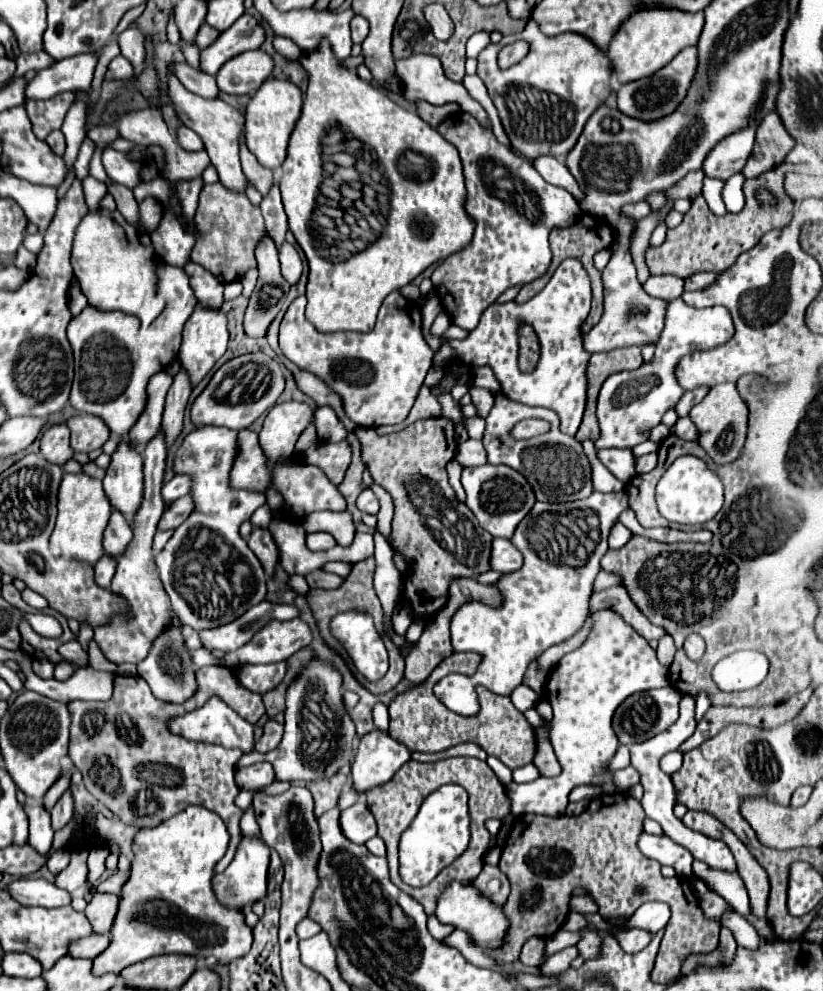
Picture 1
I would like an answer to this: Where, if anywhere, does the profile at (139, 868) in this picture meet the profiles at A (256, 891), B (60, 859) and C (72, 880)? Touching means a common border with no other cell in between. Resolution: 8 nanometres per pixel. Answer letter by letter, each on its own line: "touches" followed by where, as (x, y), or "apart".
A: touches (219, 899)
B: apart
C: apart

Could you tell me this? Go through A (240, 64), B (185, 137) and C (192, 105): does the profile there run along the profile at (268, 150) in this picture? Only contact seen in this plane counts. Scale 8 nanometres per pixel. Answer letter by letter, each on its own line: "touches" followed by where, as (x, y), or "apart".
A: touches (259, 87)
B: apart
C: touches (244, 128)

